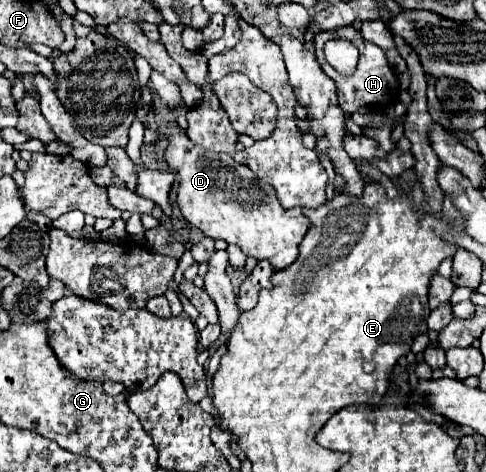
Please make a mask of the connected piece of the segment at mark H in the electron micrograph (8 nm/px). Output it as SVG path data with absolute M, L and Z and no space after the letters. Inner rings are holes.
M352 25L350 27L340 27L336 31L320 31L316 37L314 37L314 45L316 45L316 57L318 57L318 63L322 65L324 73L336 83L336 93L338 93L338 103L340 107L344 109L344 113L352 115L356 109L360 107L368 107L368 105L390 105L392 101L396 101L396 95L398 95L398 79L394 75L394 71L390 69L388 61L386 61L386 55L380 47L372 45L370 41L364 41L360 31L354 29ZM330 37L346 37L348 41L352 41L358 51L360 51L360 59L358 59L358 65L356 65L356 71L352 75L340 75L334 71L334 67L328 65L328 61L324 59L324 43L330 39Z

